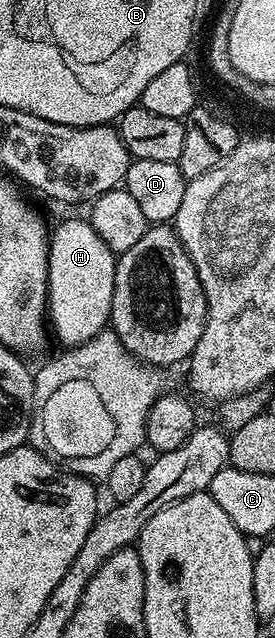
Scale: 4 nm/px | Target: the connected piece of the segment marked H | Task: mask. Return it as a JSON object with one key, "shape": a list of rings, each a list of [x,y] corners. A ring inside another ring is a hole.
{"shape":[[[88,219],[65,220],[56,229],[52,229],[49,237],[49,295],[47,297],[47,324],[57,335],[61,346],[76,346],[98,336],[106,331],[110,323],[109,311],[113,309],[113,291],[115,290],[115,270],[117,269],[117,256],[95,234]]]}

